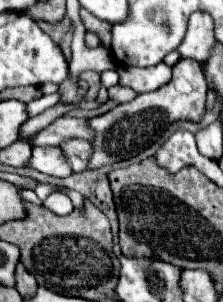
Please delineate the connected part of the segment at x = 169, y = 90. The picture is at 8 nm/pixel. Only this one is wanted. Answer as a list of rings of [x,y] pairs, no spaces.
[[[183,58],[173,66],[171,84],[161,86],[159,90],[139,94],[135,100],[127,104],[119,104],[117,108],[109,110],[103,116],[87,120],[93,128],[95,136],[91,140],[93,154],[89,158],[87,170],[97,170],[107,164],[115,164],[121,160],[129,160],[149,148],[175,120],[193,120],[199,122],[205,110],[205,96],[207,96],[207,80],[203,76],[201,64],[197,60]]]

